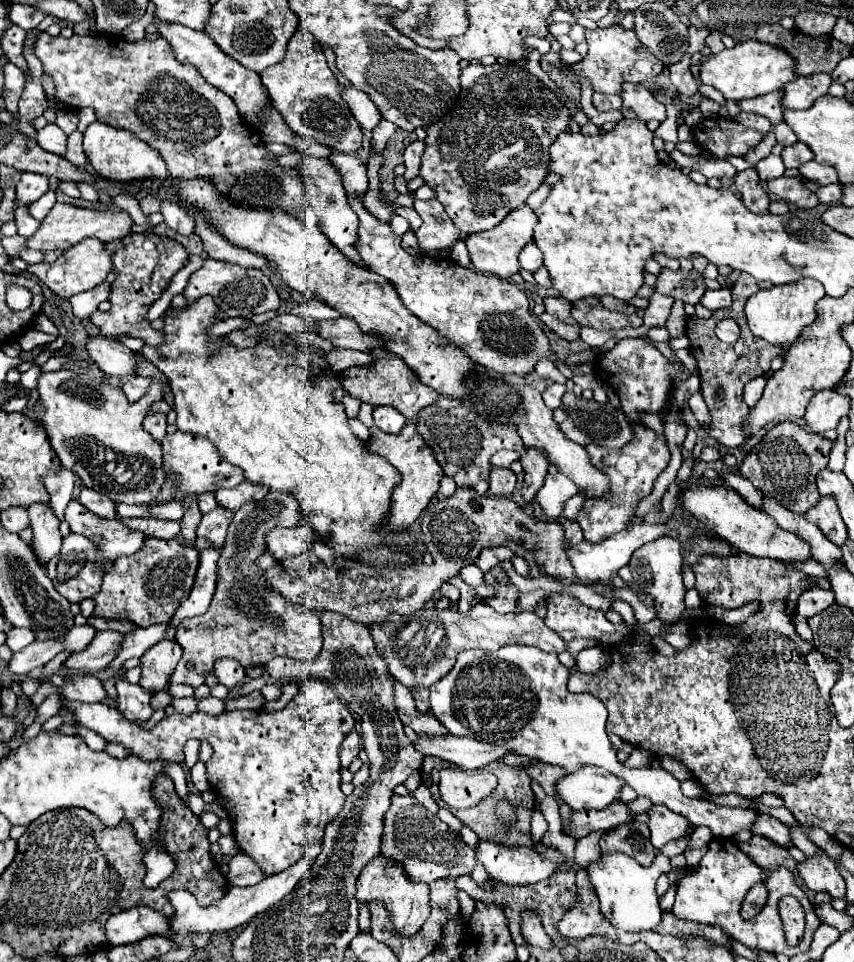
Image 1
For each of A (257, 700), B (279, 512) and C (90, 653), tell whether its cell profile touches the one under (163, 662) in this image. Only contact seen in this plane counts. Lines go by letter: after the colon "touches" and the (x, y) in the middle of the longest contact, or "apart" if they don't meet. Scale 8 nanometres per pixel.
A: apart
B: touches (179, 661)
C: apart

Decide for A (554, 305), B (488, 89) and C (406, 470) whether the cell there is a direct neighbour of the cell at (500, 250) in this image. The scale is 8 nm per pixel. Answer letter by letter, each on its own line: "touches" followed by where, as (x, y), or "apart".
A: apart
B: touches (497, 223)
C: apart

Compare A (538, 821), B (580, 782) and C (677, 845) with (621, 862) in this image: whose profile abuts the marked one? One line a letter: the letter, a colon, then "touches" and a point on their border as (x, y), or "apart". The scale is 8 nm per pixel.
A: apart
B: apart
C: touches (664, 854)

